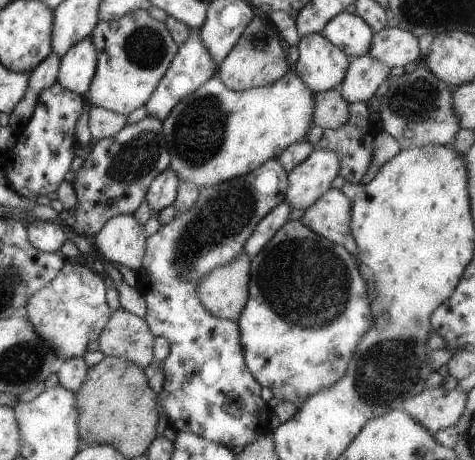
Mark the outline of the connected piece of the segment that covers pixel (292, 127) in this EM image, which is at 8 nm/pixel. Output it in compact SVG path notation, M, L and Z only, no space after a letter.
M290 69L281 79L269 85L257 86L249 88L248 90L230 90L224 83L215 75L209 81L206 81L201 87L198 87L191 95L184 97L177 105L170 111L170 114L163 121L164 137L169 148L169 155L171 158L170 168L176 171L180 180L187 180L193 182L196 186L202 188L203 186L214 186L216 183L227 181L231 178L236 178L242 175L247 175L250 171L254 171L273 158L278 158L282 151L285 151L290 145L306 140L308 130L314 126L313 114L315 113L314 92L308 88L304 81L297 75L294 69Z

